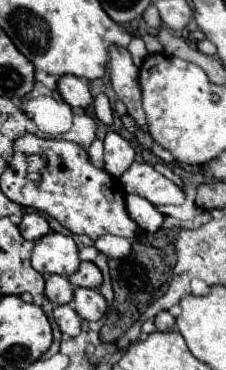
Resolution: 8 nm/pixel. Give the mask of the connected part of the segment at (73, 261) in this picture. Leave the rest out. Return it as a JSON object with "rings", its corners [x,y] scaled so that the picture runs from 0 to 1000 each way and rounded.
{"rings":[[[221,627],[195,643],[159,649],[159,665],[142,676],[142,719],[177,741],[212,735],[310,746],[319,735],[336,735],[354,719],[354,697],[319,638]]]}

